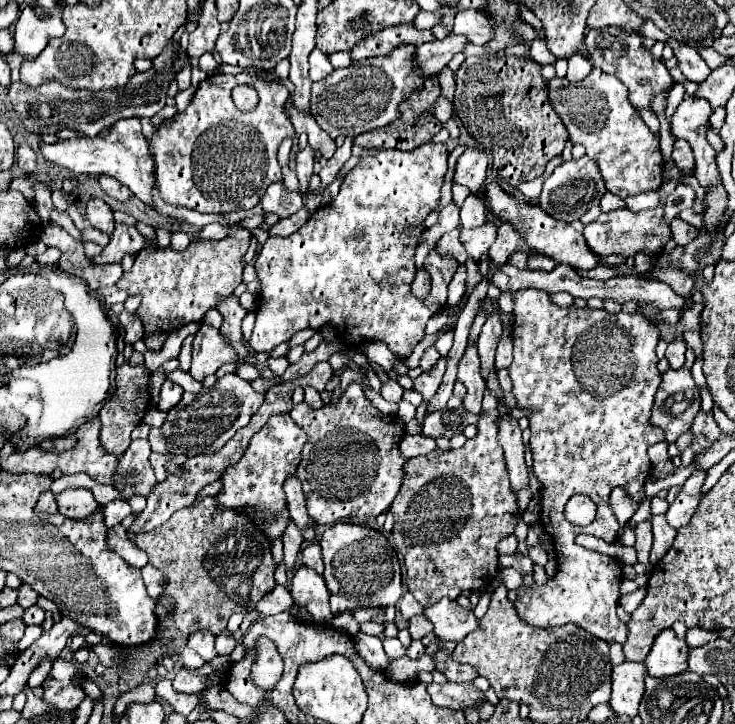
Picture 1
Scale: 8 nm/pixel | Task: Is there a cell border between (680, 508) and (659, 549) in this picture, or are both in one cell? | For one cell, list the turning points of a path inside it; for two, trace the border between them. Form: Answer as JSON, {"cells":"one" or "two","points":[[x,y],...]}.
{"cells":"two","points":[[665,514],[666,520],[669,522],[669,525],[677,530]]}

